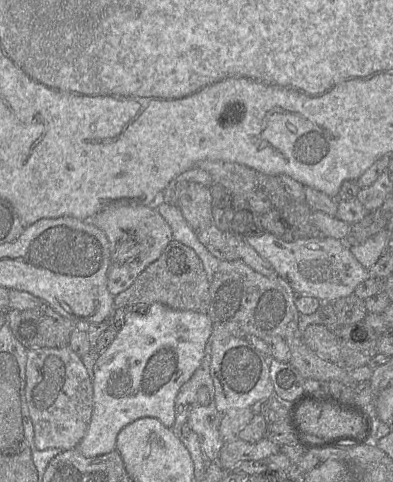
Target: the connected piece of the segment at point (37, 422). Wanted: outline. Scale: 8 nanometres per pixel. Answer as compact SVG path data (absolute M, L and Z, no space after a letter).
M68 346L27 350L25 398L38 450L74 449L86 433L93 410L93 384L81 358Z

